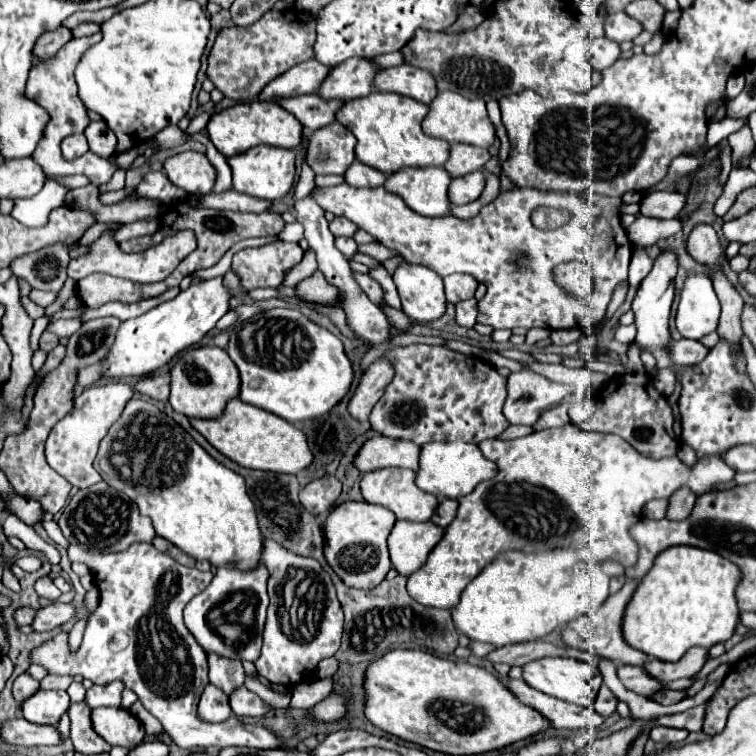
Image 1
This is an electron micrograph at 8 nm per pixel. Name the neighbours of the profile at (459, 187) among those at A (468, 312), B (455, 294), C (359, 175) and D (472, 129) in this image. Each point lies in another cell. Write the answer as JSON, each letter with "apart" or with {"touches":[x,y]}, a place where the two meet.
{"A":"apart","B":"apart","C":"apart","D":"apart"}

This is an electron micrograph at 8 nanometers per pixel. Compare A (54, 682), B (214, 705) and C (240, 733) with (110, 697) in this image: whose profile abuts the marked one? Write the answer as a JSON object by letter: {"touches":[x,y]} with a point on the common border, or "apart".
{"A":"apart","B":"apart","C":{"touches":[110,682]}}

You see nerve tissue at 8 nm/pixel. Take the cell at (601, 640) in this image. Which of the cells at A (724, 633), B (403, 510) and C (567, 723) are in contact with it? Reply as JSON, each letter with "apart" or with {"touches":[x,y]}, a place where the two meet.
{"A":{"touches":[623,626]},"B":"apart","C":"apart"}

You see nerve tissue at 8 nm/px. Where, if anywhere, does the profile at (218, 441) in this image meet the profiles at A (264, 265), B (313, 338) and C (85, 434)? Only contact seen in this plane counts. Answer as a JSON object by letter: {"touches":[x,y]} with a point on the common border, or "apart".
{"A":"apart","B":{"touches":[267,411]},"C":"apart"}

